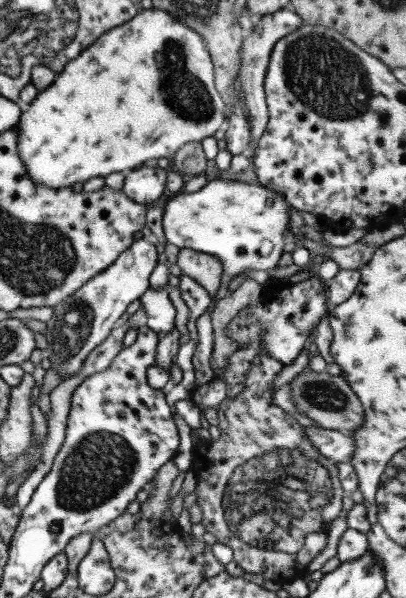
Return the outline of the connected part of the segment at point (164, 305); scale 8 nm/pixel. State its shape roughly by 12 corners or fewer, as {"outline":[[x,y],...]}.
{"outline":[[148,287],[139,297],[145,325],[158,333],[174,329],[166,288]]}

